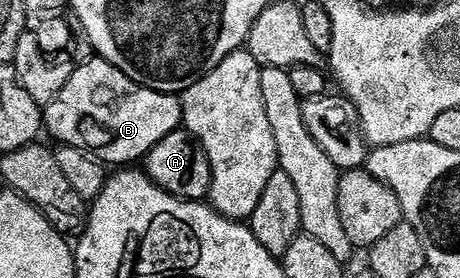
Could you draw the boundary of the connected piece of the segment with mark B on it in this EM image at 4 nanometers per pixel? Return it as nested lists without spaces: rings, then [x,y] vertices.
[[[99,56],[81,61],[73,69],[66,88],[43,111],[44,130],[57,138],[59,145],[85,150],[112,168],[139,163],[158,140],[181,129],[184,121],[184,103],[177,95],[139,86]]]

